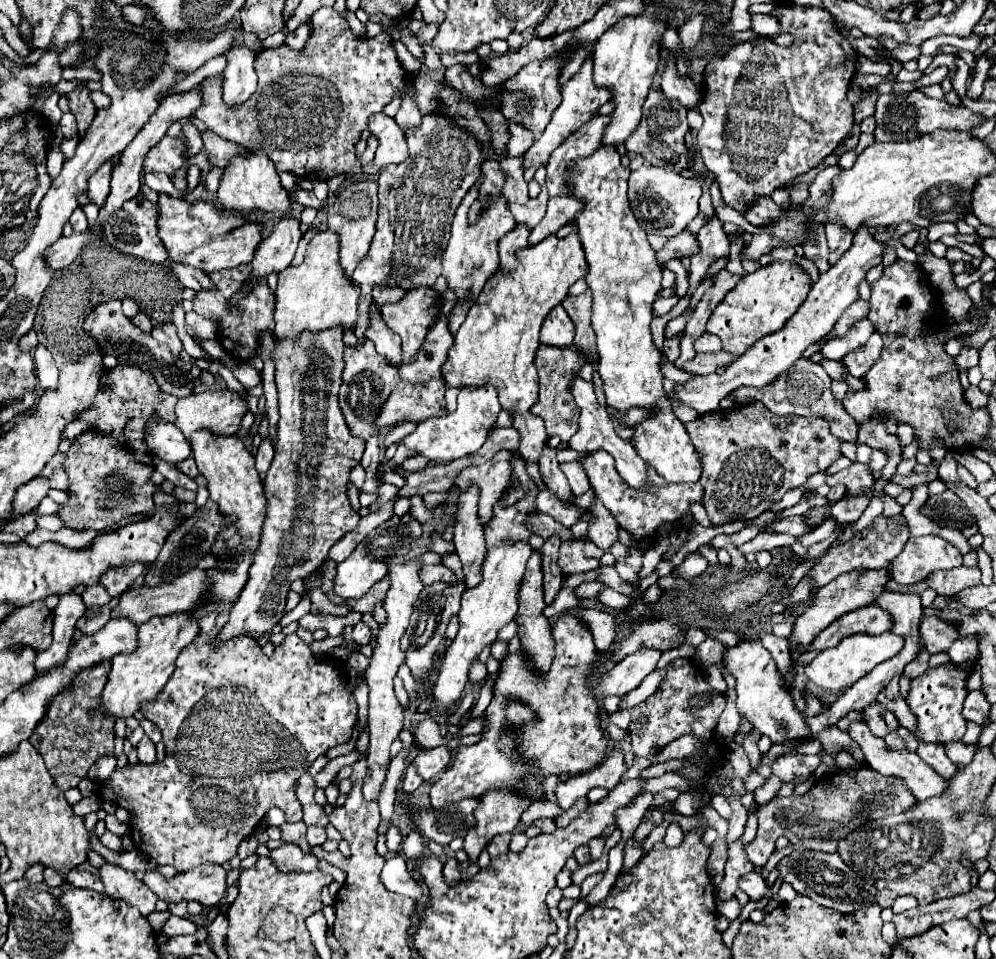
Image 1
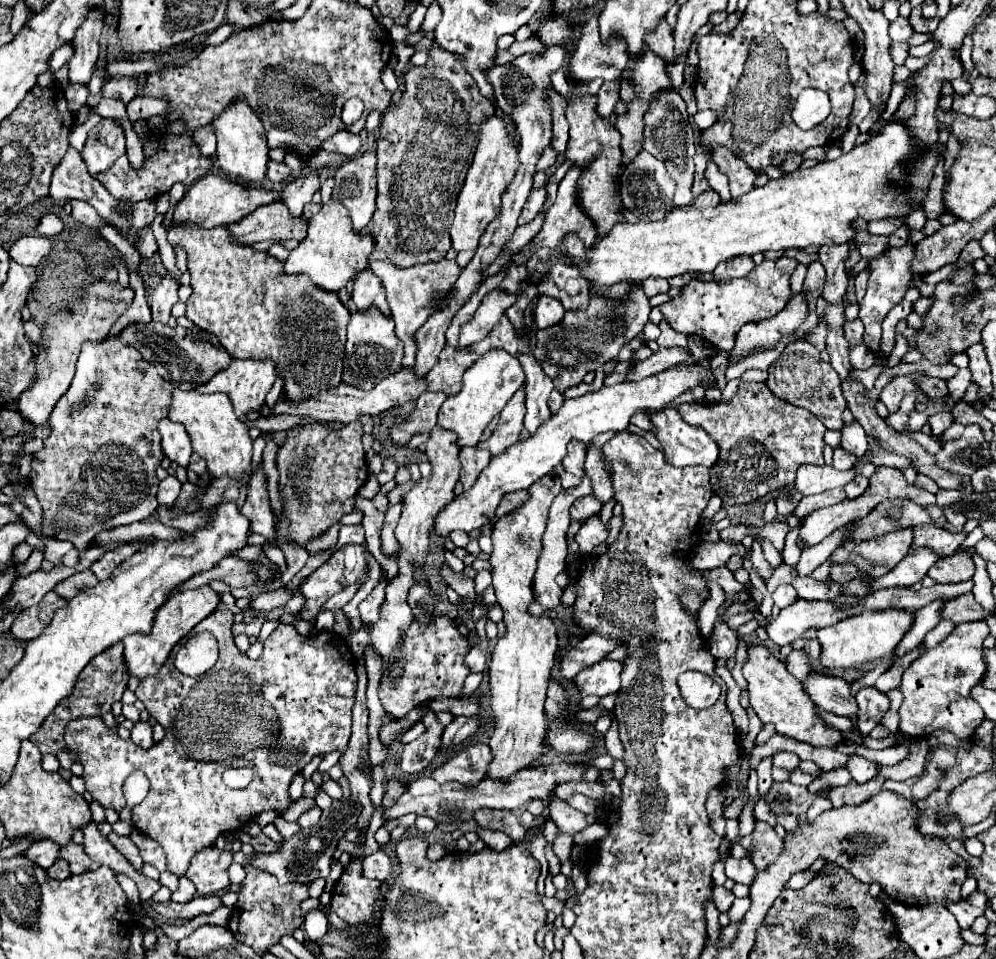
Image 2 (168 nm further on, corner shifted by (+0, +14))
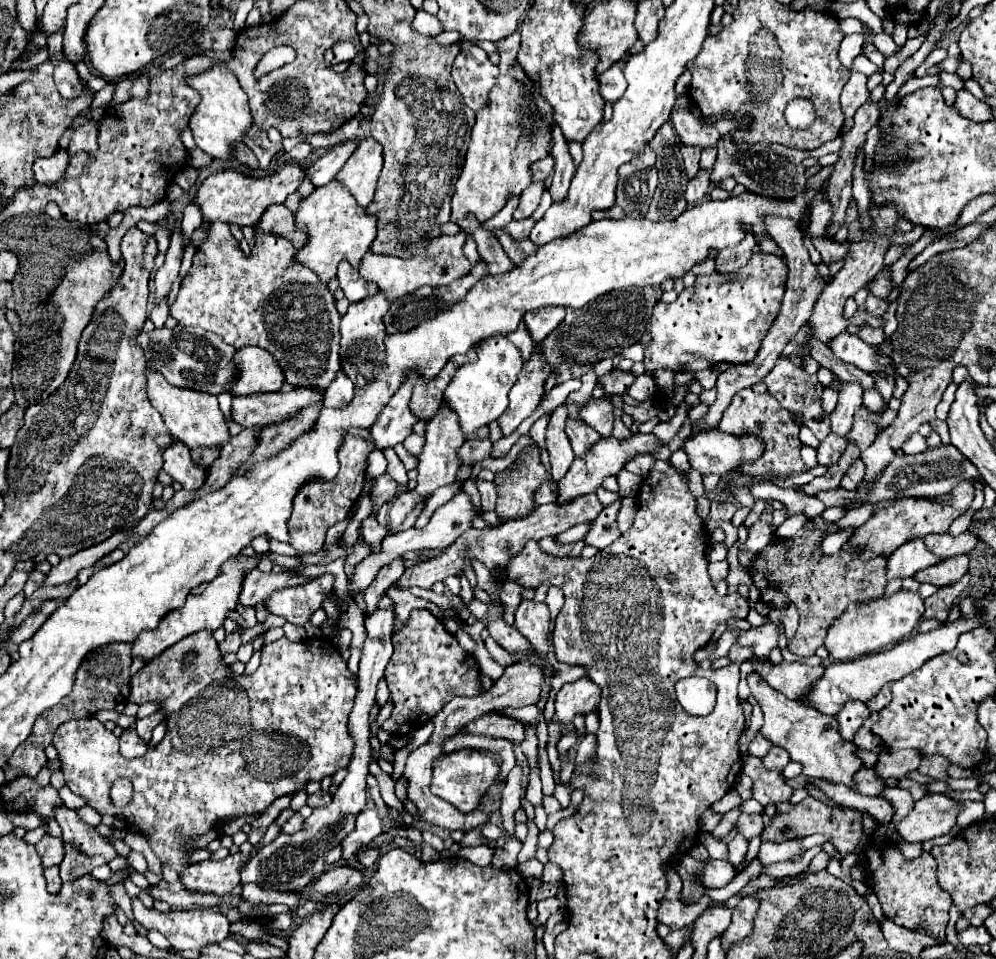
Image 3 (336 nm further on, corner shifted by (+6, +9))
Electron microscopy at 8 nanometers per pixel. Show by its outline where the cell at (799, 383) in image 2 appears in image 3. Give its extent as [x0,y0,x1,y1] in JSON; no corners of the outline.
[764,356,830,440]

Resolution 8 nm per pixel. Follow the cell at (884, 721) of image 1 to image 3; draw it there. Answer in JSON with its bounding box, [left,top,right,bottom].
[836,700,870,740]

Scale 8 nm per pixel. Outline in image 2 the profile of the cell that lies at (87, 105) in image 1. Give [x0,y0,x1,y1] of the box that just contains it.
[70,7,106,85]

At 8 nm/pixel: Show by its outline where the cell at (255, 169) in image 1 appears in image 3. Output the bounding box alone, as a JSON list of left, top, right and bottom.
[188,66,252,164]

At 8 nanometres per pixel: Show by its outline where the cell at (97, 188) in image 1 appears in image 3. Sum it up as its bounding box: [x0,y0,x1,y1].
[68,120,98,156]

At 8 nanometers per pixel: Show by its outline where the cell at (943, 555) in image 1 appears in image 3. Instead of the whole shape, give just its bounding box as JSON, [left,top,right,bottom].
[924,532,976,558]

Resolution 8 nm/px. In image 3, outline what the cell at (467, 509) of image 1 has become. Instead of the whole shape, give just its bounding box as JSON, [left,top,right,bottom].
[458,440,492,466]

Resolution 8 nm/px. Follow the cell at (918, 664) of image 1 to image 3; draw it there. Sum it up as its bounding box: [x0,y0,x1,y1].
[866,684,890,710]

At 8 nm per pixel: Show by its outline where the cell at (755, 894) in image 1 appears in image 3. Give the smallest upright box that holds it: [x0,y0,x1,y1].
[702,860,736,888]

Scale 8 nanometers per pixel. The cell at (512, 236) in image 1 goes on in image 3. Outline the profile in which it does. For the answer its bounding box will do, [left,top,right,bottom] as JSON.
[514,182,544,220]

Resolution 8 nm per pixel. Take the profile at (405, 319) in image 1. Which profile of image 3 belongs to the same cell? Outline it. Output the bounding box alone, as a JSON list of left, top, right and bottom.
[360,232,470,300]

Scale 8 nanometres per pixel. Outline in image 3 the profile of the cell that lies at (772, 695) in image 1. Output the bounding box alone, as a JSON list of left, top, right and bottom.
[748,672,862,786]

